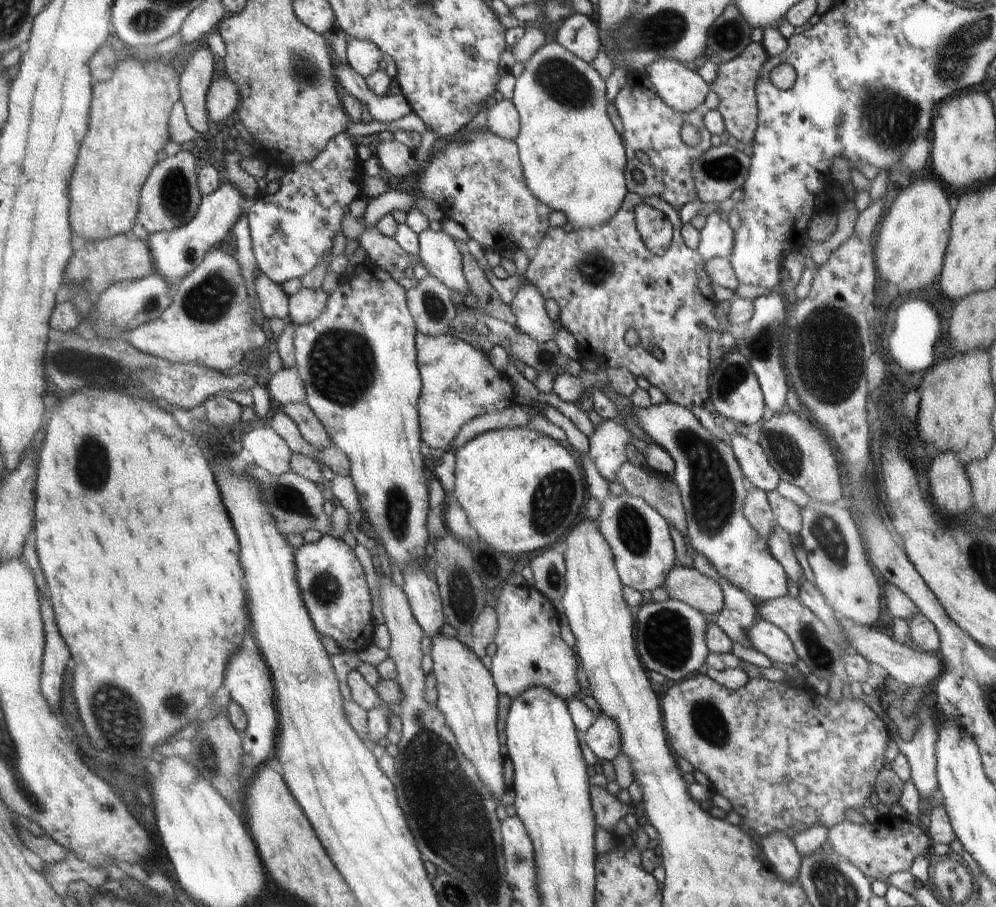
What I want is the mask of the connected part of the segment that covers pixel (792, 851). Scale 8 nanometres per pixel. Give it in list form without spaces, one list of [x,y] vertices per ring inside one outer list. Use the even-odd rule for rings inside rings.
[[[776,832],[775,835],[764,836],[760,844],[769,864],[782,880],[799,880],[801,856],[790,838],[786,838],[782,832]]]

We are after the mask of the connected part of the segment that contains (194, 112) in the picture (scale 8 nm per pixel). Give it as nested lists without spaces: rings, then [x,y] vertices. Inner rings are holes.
[[[201,43],[198,45],[200,52],[193,56],[191,61],[186,66],[186,70],[181,72],[181,93],[183,94],[183,104],[185,105],[185,113],[187,115],[187,122],[192,126],[194,130],[200,132],[209,144],[210,141],[210,115],[208,110],[208,94],[212,83],[214,82],[214,50],[209,48],[207,43]]]

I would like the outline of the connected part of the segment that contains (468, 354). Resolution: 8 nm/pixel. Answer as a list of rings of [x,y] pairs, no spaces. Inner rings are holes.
[[[420,332],[420,370],[423,380],[422,398],[419,400],[419,424],[424,424],[424,444],[427,449],[450,448],[460,428],[466,422],[493,410],[503,411],[516,404],[515,386],[508,382],[506,374],[491,364],[490,356],[484,351],[474,348],[468,341],[450,333],[446,335],[428,336]]]

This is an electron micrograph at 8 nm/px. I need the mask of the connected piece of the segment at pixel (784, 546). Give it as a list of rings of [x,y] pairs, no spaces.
[[[778,525],[772,536],[768,538],[767,544],[770,546],[771,552],[774,554],[776,560],[783,565],[783,568],[788,574],[788,580],[792,580],[794,586],[800,587],[802,580],[804,580],[804,571],[800,567],[800,563],[794,556],[793,544],[791,543],[791,535],[784,532]]]

